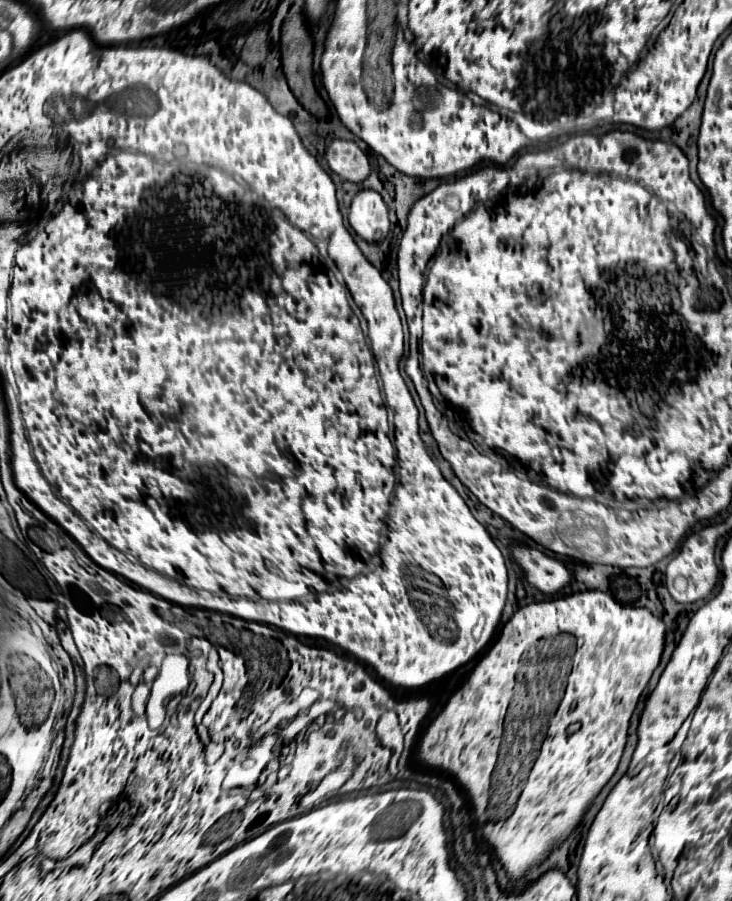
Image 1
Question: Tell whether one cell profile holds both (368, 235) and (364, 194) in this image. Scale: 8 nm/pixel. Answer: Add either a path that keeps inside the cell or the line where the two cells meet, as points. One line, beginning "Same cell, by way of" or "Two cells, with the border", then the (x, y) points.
Same cell, by way of (366, 229)

